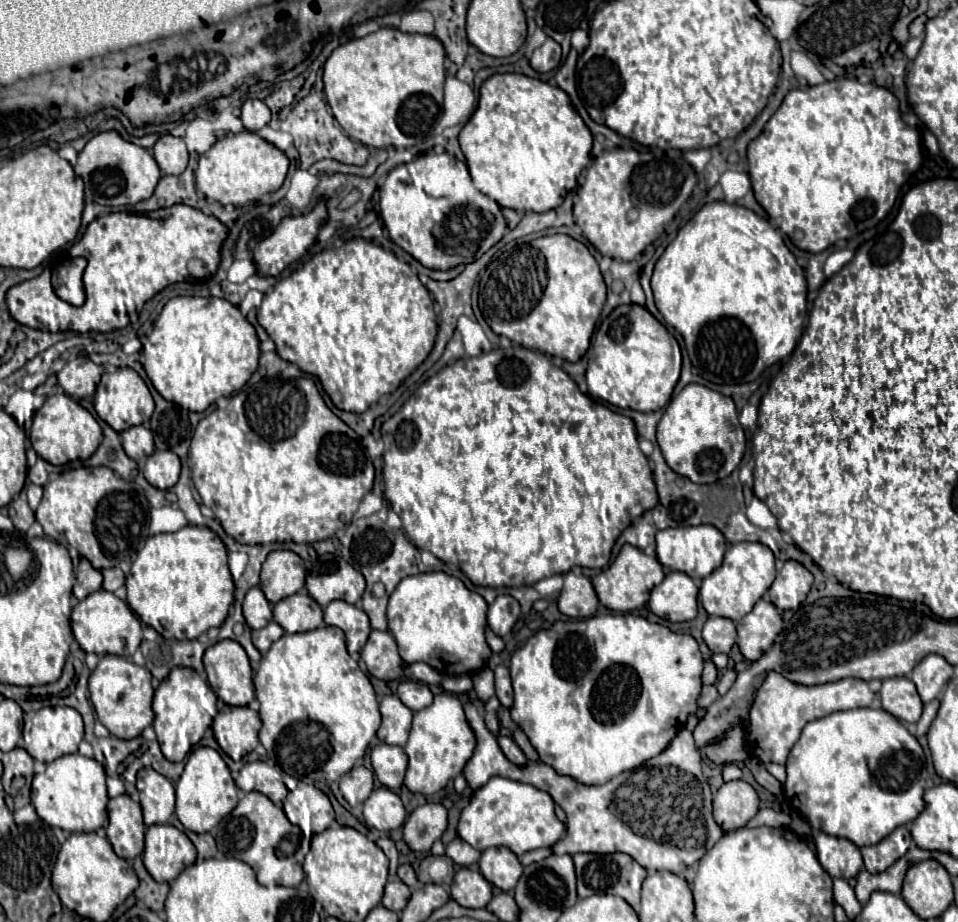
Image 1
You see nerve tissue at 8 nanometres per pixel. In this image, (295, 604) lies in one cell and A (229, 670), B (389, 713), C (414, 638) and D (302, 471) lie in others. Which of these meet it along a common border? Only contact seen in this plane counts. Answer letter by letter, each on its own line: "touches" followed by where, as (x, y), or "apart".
A: apart
B: apart
C: apart
D: apart

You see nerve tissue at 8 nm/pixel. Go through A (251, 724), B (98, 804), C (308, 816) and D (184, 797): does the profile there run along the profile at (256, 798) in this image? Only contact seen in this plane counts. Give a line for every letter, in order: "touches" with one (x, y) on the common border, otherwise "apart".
A: apart
B: apart
C: touches (300, 831)
D: touches (230, 813)

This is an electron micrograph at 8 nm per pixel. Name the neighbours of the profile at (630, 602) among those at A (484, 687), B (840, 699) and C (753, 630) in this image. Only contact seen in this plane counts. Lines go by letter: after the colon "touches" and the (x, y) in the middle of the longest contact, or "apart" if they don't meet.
A: apart
B: apart
C: apart

